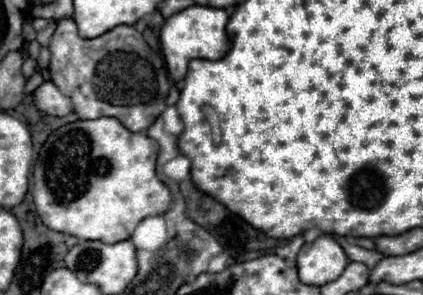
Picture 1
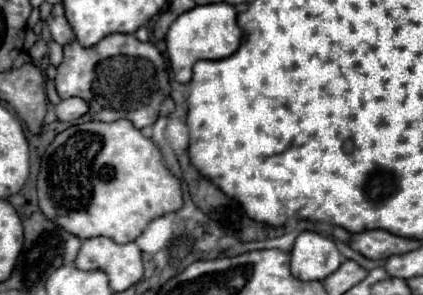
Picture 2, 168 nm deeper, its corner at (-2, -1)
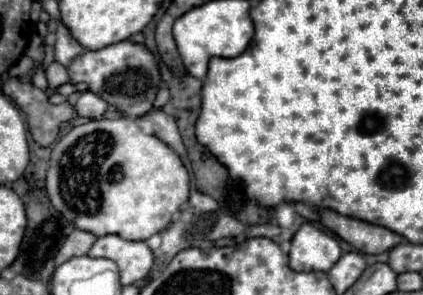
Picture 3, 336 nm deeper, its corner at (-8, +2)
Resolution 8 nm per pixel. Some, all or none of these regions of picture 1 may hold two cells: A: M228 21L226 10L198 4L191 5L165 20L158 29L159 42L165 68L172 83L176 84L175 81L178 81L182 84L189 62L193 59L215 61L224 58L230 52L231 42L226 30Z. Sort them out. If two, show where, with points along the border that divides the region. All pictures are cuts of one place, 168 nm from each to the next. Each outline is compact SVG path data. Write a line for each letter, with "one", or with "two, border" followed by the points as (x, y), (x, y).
A: one

